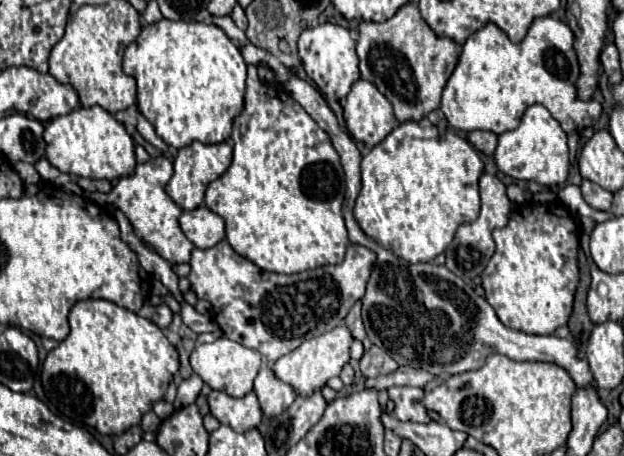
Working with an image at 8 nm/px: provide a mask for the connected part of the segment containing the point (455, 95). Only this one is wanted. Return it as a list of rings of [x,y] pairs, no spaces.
[[[539,17],[529,27],[521,43],[511,43],[509,37],[493,23],[469,35],[463,45],[463,59],[459,59],[447,87],[443,91],[441,111],[445,119],[461,131],[491,131],[505,133],[519,125],[529,105],[543,105],[571,133],[581,133],[591,127],[603,109],[603,95],[597,87],[591,103],[577,97],[577,79],[581,75],[579,59],[573,49],[575,35],[563,21],[553,17]]]

